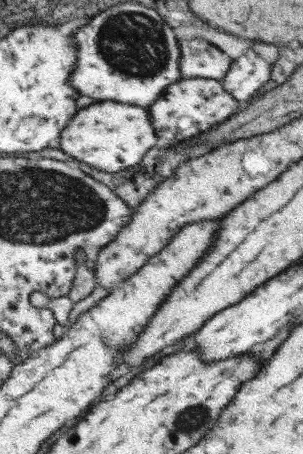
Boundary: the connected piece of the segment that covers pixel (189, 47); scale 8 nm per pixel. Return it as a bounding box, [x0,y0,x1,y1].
[179,38,234,81]

